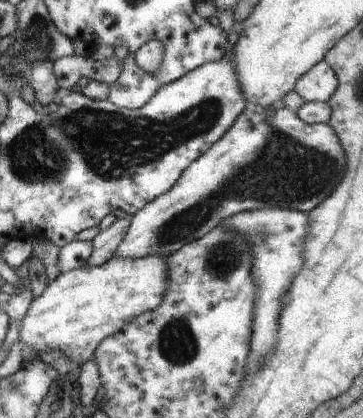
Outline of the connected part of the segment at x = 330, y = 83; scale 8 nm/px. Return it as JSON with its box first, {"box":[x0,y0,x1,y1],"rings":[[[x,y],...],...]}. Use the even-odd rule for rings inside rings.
{"box":[294,60,338,103],"rings":[[[322,60],[296,81],[294,90],[305,102],[326,103],[329,97],[334,95],[336,87],[338,87],[336,73]]]}

